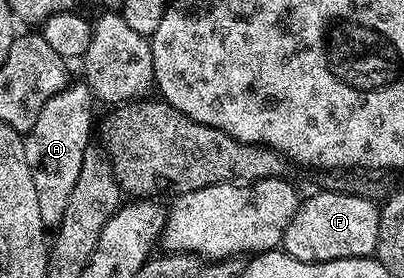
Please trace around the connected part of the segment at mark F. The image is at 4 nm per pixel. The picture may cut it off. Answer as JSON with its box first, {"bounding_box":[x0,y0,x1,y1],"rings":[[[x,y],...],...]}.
{"bounding_box":[283,190,381,262],"rings":[[[320,190],[314,196],[305,196],[297,208],[295,218],[285,231],[283,250],[299,262],[327,262],[356,256],[372,257],[379,242],[381,209],[374,201],[353,196],[350,192]]]}

